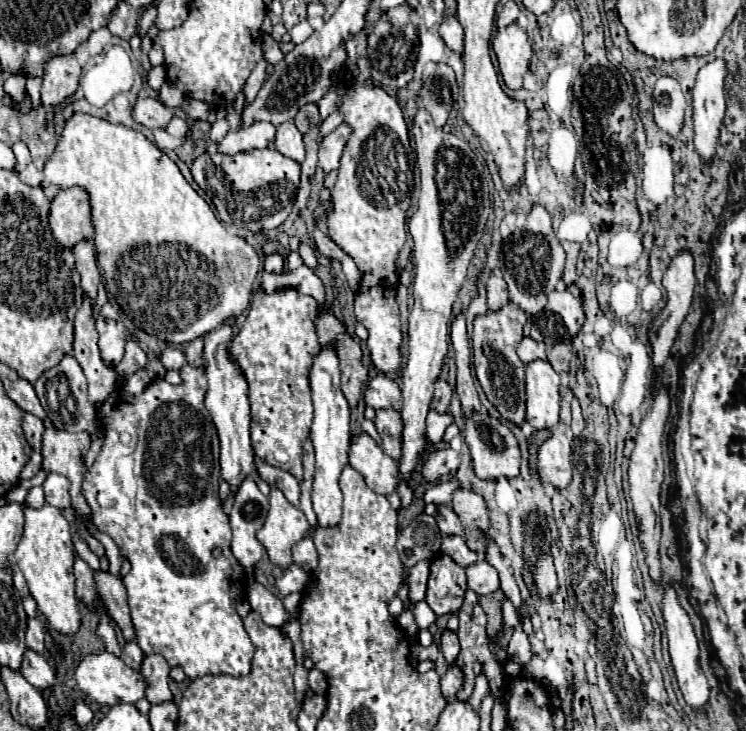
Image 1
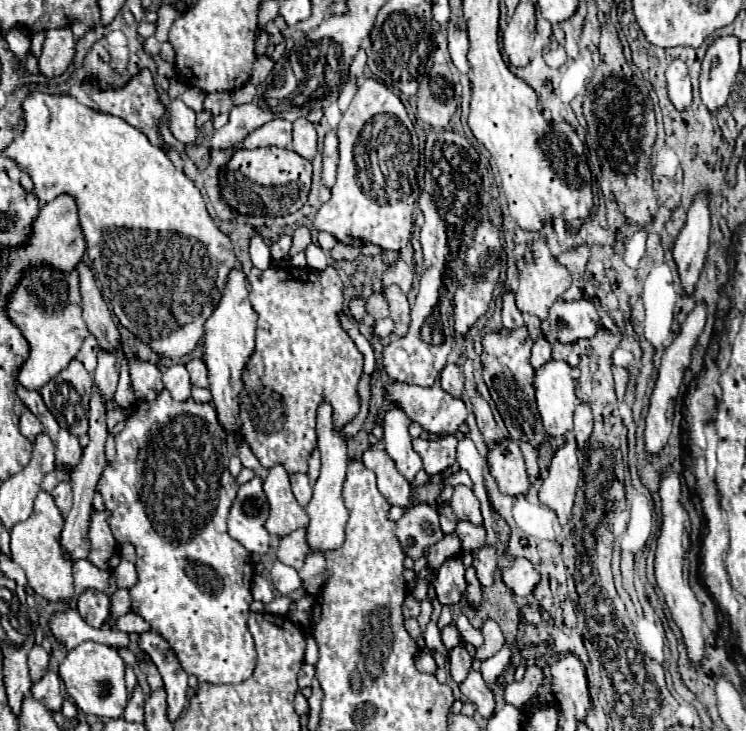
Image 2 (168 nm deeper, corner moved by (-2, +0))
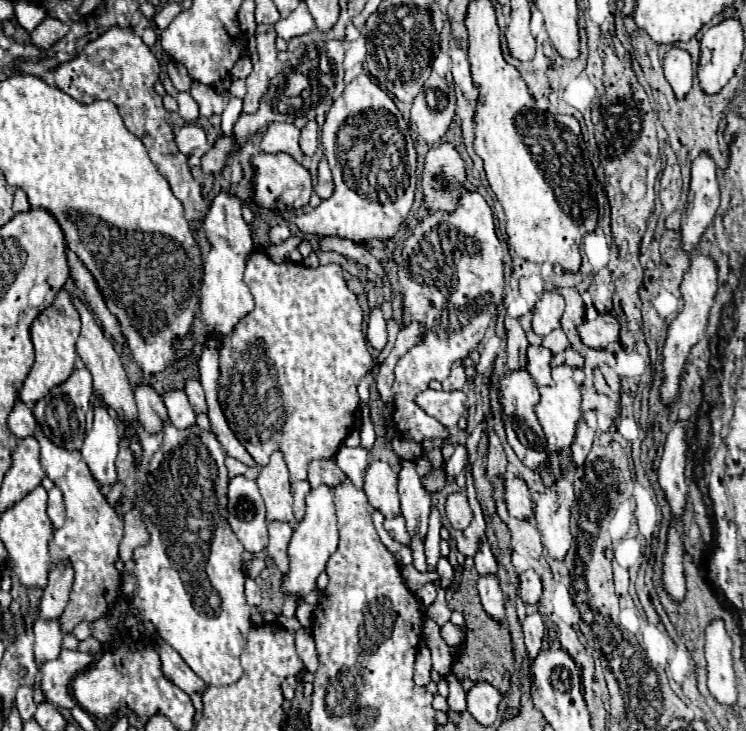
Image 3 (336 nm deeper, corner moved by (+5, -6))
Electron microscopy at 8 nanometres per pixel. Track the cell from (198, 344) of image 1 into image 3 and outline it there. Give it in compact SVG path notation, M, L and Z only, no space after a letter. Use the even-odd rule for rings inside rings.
M190 380L190 382L186 382L186 394L188 394L188 400L190 400L190 404L192 404L192 408L194 408L196 414L206 412L204 390L202 390L202 386L200 386L198 380Z

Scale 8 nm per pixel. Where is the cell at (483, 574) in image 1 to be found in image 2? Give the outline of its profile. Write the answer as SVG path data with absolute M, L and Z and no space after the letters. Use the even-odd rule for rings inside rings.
M515 558L509 566L497 568L497 574L505 582L505 586L515 592L515 596L531 594L535 584L539 582L539 574L533 570L531 562L525 558Z

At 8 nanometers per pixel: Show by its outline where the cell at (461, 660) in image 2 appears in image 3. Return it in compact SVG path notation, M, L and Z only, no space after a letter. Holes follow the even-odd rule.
M452 674L446 676L448 680L448 688L450 688L450 694L448 694L448 706L452 712L456 714L462 714L466 710L466 692L462 688L460 682L456 682L456 678L452 678Z

